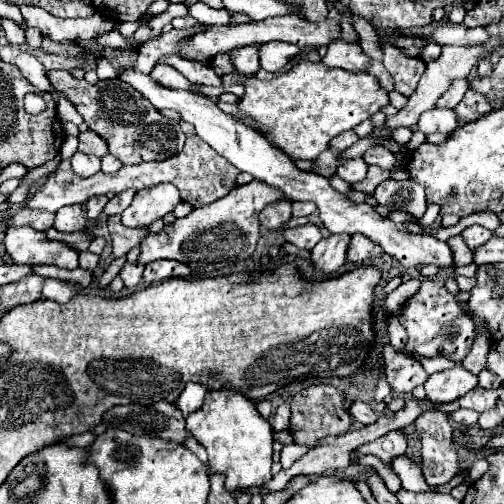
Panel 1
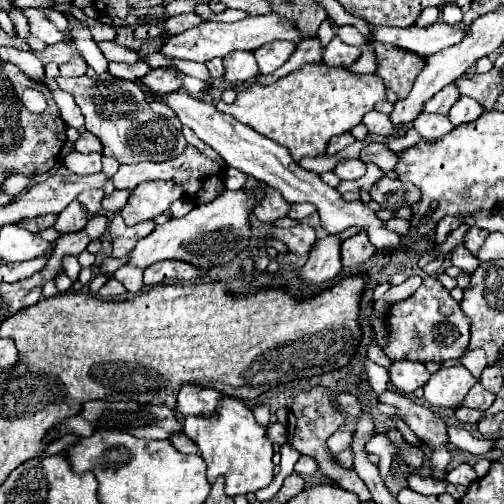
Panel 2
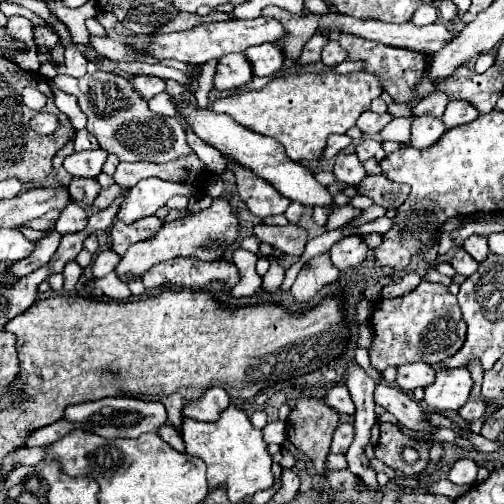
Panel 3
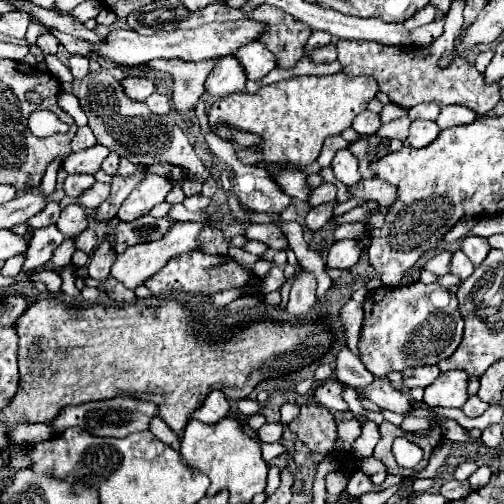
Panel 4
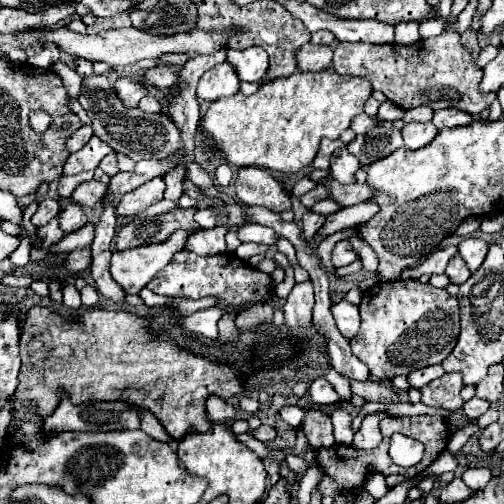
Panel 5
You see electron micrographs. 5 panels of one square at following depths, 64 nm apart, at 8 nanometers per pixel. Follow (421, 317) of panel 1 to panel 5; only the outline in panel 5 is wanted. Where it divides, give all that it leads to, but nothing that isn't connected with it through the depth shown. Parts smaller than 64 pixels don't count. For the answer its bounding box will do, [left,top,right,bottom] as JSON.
[350,280,460,382]

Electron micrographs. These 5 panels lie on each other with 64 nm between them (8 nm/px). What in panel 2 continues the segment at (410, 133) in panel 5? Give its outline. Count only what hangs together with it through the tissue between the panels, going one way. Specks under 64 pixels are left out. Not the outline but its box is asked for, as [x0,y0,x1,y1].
[414,114,454,142]

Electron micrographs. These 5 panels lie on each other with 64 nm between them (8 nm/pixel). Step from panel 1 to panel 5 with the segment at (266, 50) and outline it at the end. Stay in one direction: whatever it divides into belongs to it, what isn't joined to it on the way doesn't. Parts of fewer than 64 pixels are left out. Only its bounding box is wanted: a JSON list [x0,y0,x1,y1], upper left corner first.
[228,46,268,82]

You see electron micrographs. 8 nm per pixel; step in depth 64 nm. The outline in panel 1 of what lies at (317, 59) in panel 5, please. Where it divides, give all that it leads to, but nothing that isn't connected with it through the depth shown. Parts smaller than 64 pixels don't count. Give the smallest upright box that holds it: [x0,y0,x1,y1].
[322,40,370,72]

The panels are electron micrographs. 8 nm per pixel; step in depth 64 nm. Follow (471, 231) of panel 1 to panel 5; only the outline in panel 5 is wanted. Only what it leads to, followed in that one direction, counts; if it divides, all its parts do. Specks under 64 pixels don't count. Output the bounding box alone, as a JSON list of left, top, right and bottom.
[458,236,488,272]

